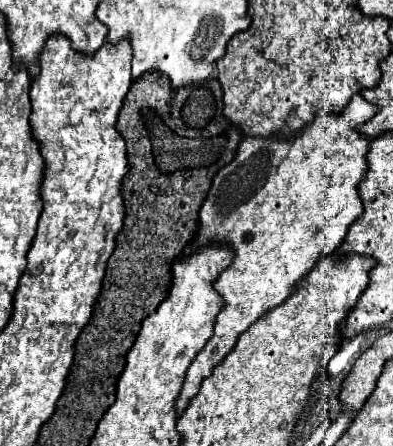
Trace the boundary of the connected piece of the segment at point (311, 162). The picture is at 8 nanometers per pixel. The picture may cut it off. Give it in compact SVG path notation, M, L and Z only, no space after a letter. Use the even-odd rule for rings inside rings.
M361 93L351 97L341 113L319 113L309 121L295 137L271 135L271 137L245 137L237 149L235 159L225 165L213 179L211 191L199 211L199 233L197 245L211 241L223 241L235 251L233 263L215 281L217 293L225 299L225 307L219 311L215 321L215 335L207 341L201 353L189 367L183 391L177 399L177 413L181 415L191 397L201 387L201 381L225 359L235 347L237 337L249 329L269 309L277 307L279 301L287 299L295 285L315 267L321 255L331 255L343 243L349 225L361 217L363 203L359 197L359 183L367 173L367 153L371 139L357 131L357 127L369 121L377 113L377 105L363 99Z

